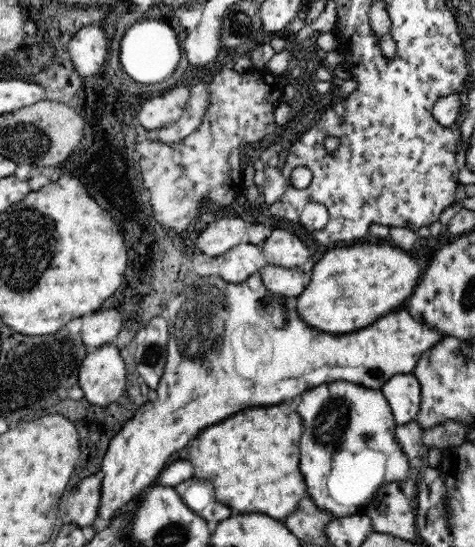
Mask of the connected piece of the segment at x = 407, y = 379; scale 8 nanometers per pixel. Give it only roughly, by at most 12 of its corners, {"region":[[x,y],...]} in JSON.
{"region":[[395,375],[380,389],[395,422],[415,421],[419,381]]}

